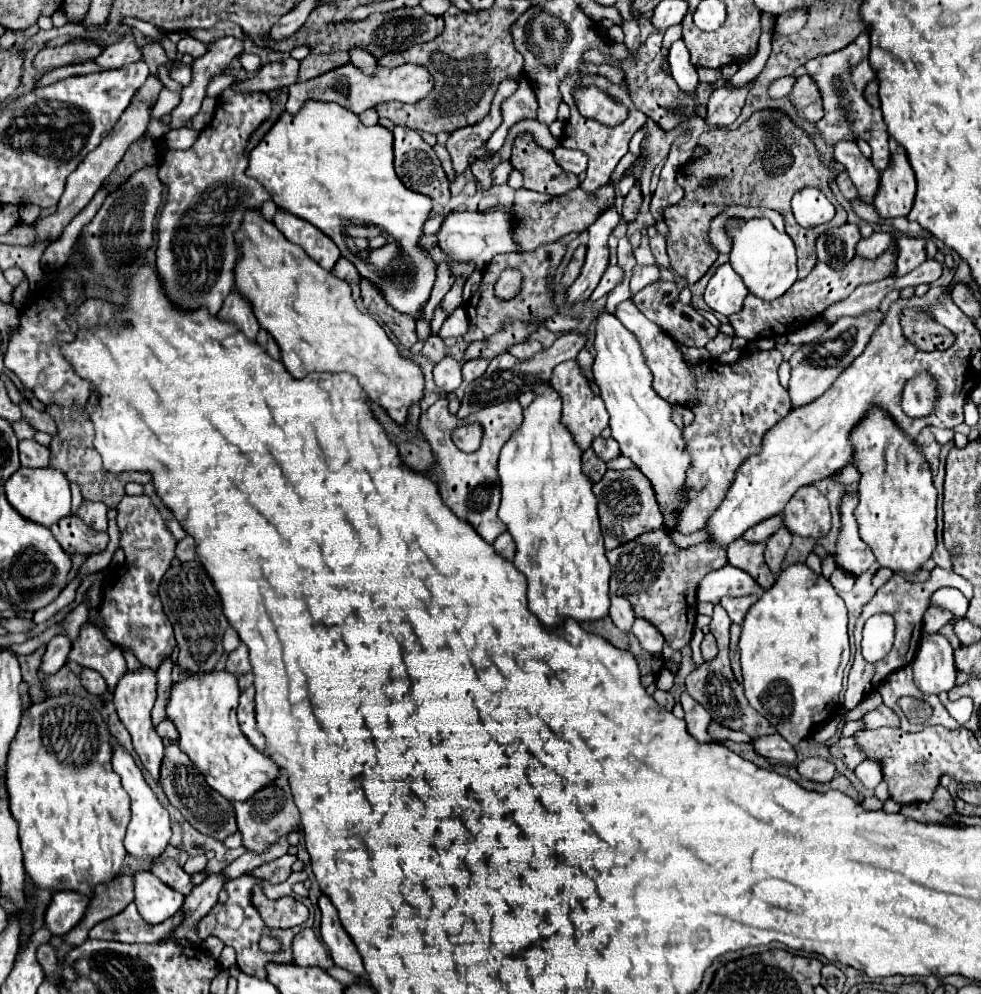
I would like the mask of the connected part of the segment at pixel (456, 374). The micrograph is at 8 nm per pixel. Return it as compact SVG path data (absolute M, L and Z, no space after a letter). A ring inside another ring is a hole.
M447 356L433 368L433 376L443 392L455 392L461 386L461 364Z

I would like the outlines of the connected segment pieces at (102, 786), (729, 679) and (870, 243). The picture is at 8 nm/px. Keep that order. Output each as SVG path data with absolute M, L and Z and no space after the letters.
M59 694L59 696L51 696L41 704L33 704L27 712L27 716L21 720L21 726L17 730L17 736L11 744L9 750L9 758L7 758L7 792L9 792L9 806L11 806L11 814L13 818L19 822L19 840L21 840L21 848L23 848L23 860L25 860L25 872L29 874L29 878L33 880L33 884L37 888L45 888L45 890L71 890L71 892L79 892L83 896L93 896L95 894L95 886L97 884L107 884L111 882L115 876L119 876L119 870L125 862L127 850L123 846L123 838L125 838L125 828L131 820L131 810L129 810L129 796L121 786L121 778L113 772L111 768L111 742L109 742L109 730L105 720L101 718L101 714L95 710L95 706L79 696L71 696L71 694Z
M715 604L715 612L711 616L711 624L709 624L709 632L715 636L717 640L717 656L709 662L703 662L701 666L697 666L685 680L685 686L687 686L687 692L709 712L709 716L731 728L731 730L741 730L745 734L749 734L753 740L757 740L759 736L767 736L767 734L777 734L775 726L771 726L767 722L767 718L759 716L759 712L755 712L755 708L751 708L745 692L743 692L743 686L735 682L733 678L733 672L731 672L731 664L729 664L729 626L731 626L731 620L727 616L727 612L721 608L721 604Z
M873 234L871 238L859 240L857 244L857 256L859 258L867 258L867 260L875 260L881 252L887 250L887 246L891 244L891 234Z

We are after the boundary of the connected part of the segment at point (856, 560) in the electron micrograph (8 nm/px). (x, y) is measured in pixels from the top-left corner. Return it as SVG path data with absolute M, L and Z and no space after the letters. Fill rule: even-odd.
M847 492L839 504L839 516L841 516L841 528L835 542L835 560L839 568L859 576L865 570L869 570L875 562L873 552L863 544L857 532L857 522L853 516L853 510L857 506L857 492Z

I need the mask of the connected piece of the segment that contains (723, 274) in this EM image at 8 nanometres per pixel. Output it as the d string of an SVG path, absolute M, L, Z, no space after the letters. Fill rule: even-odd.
M723 264L711 276L703 298L711 310L731 316L733 312L739 312L743 296L747 296L747 292L749 290L743 284L741 276L729 264Z

